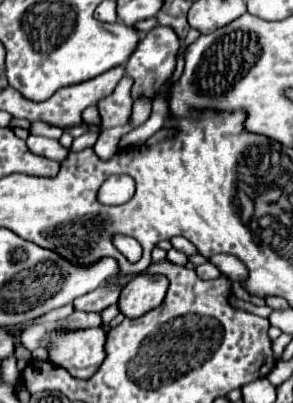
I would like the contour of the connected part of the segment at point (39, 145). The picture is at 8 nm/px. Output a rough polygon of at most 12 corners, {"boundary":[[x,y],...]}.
{"boundary":[[30,135],[26,145],[32,153],[58,163],[68,155],[58,141]]}

